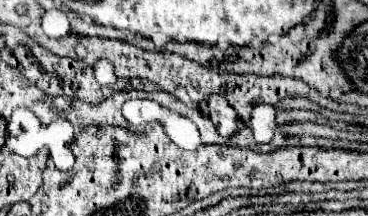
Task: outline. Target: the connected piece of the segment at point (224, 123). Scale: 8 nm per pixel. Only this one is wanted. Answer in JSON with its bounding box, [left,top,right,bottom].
[208,95,240,139]

